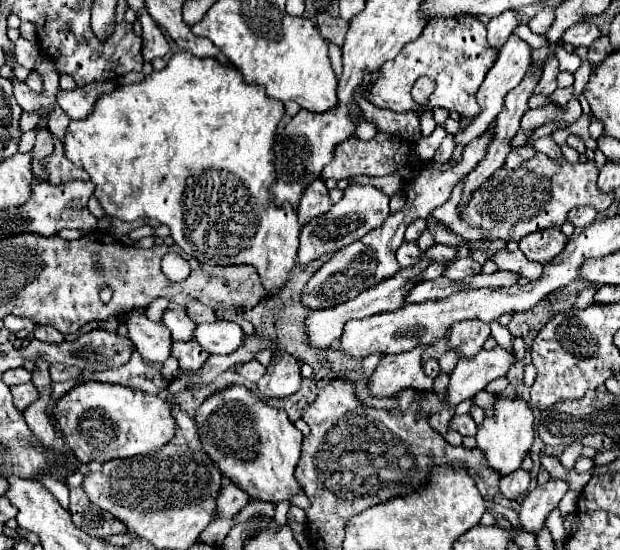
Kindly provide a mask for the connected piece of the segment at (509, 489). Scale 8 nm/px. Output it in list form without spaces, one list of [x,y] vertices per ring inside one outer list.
[[[517,469],[501,479],[501,493],[507,499],[517,499],[529,491],[529,481],[531,481],[529,473],[523,469]]]

